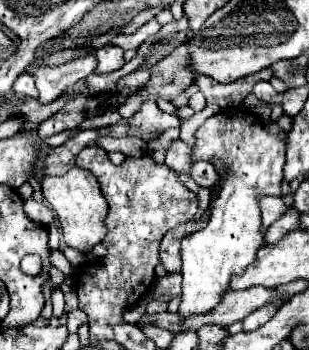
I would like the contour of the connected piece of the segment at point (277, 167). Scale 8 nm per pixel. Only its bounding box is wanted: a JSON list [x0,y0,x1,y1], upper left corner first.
[180,108,284,314]

